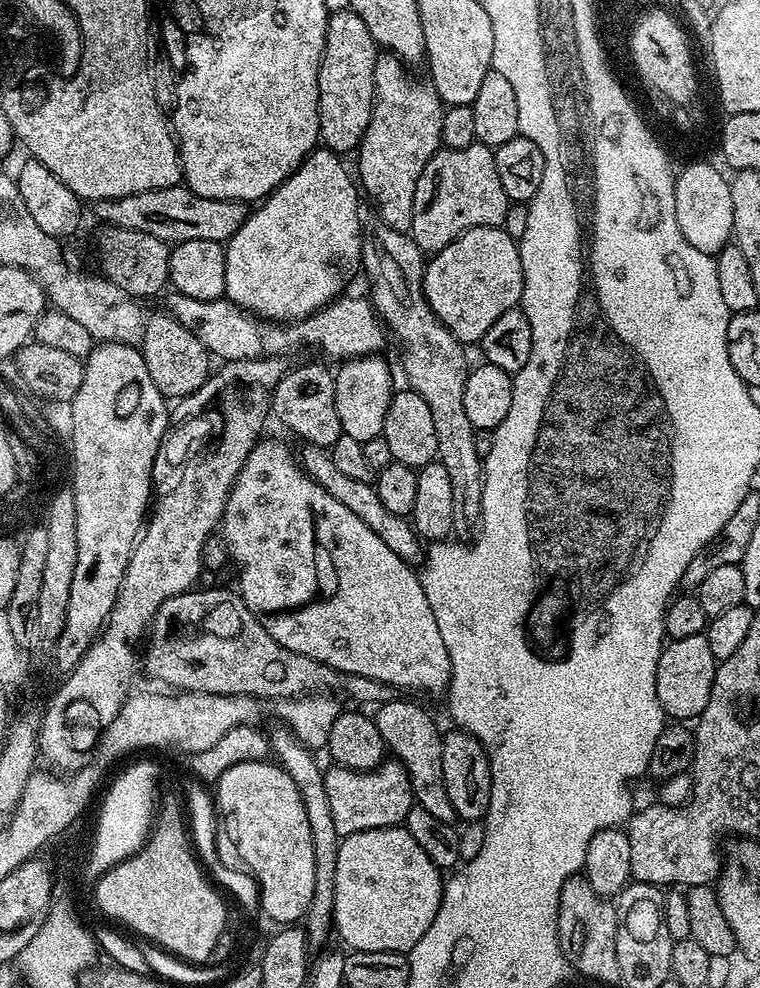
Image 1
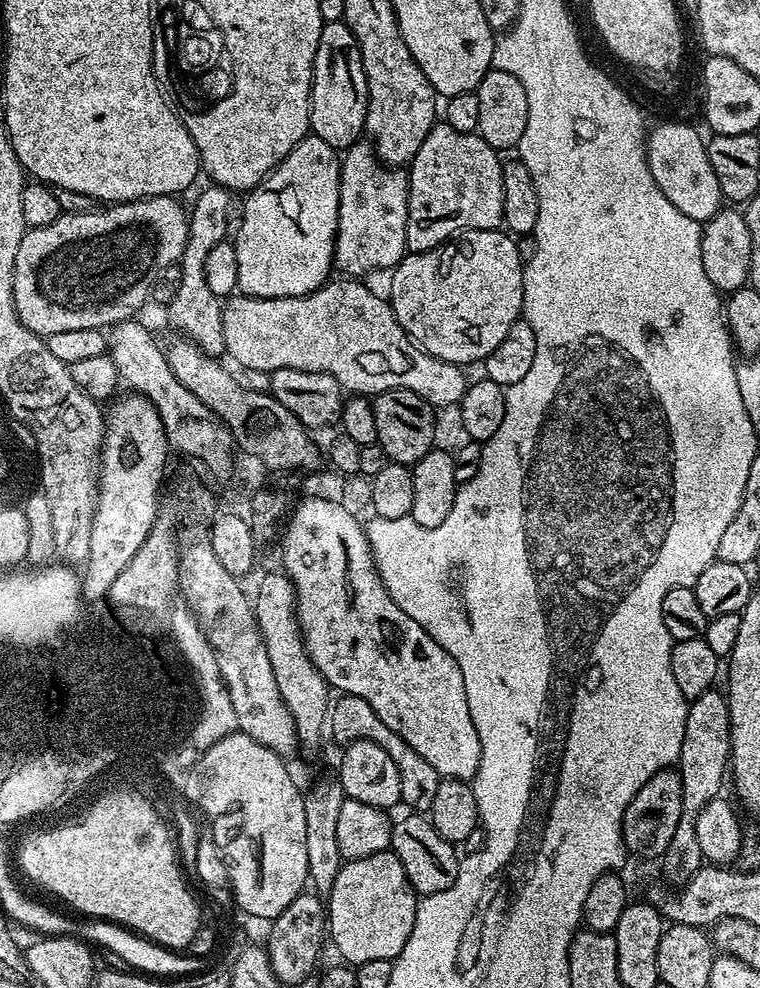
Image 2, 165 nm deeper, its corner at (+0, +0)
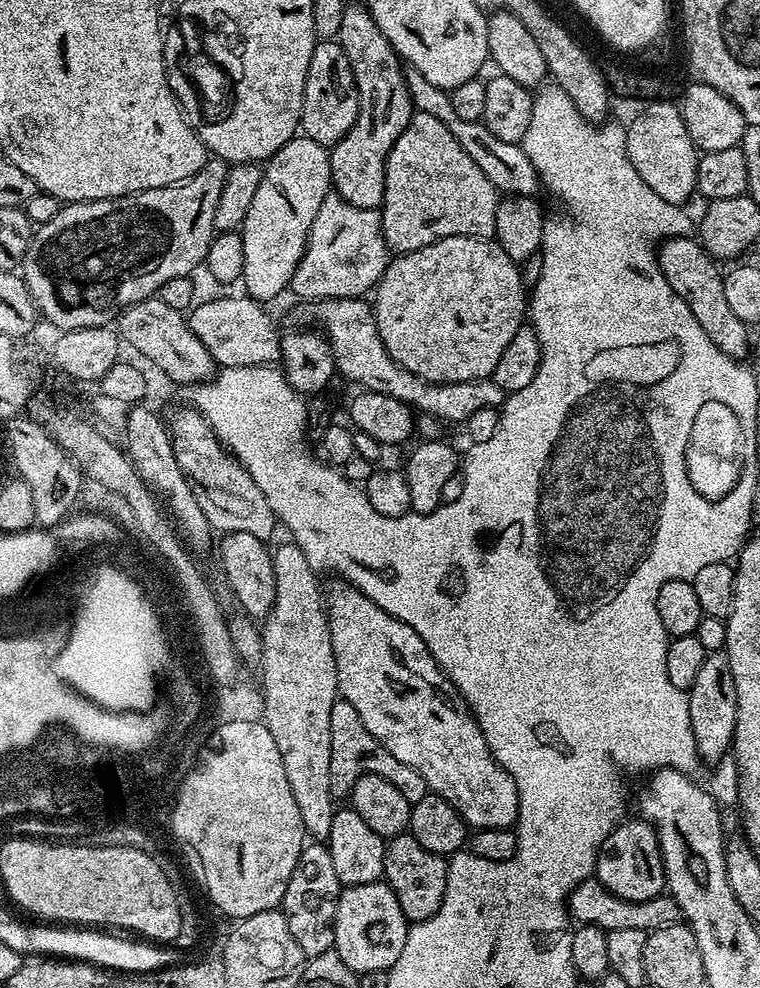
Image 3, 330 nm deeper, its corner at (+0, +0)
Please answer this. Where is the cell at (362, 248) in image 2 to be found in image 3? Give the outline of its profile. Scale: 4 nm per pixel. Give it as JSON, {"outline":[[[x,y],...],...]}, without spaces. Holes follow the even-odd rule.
{"outline":[[[332,190],[322,206],[318,206],[318,214],[308,231],[304,257],[292,275],[290,292],[301,296],[299,299],[304,302],[360,298],[380,283],[389,259],[379,211],[350,206],[350,202]]]}

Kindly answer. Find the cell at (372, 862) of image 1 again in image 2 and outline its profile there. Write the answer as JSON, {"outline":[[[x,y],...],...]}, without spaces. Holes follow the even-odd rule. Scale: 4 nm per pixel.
{"outline":[[[390,850],[357,860],[344,860],[334,878],[334,886],[326,893],[326,932],[330,944],[340,951],[344,959],[341,961],[352,966],[375,960],[393,961],[398,954],[402,954],[402,946],[406,946],[410,930],[414,930],[417,903],[416,891],[406,878],[406,870],[402,870],[402,862],[398,862]]]}

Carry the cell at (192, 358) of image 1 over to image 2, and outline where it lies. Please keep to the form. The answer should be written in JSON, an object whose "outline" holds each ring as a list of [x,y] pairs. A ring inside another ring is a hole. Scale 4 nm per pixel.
{"outline":[[[209,183],[190,204],[188,213],[188,237],[186,250],[182,250],[180,259],[180,281],[178,290],[174,290],[174,298],[166,306],[166,312],[172,319],[183,339],[191,340],[203,350],[205,356],[220,358],[225,355],[226,337],[222,334],[222,300],[210,290],[206,283],[206,257],[214,246],[225,243],[228,232],[228,207],[234,199],[233,193],[221,184]]]}

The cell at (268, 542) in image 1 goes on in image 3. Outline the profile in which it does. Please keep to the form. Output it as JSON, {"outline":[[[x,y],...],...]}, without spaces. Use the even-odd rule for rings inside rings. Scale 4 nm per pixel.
{"outline":[[[339,583],[334,585],[329,592],[327,589],[326,592],[326,611],[330,642],[333,643],[334,662],[337,666],[339,695],[346,702],[350,702],[350,706],[354,706],[354,710],[358,710],[358,718],[362,718],[362,726],[366,726],[366,730],[370,730],[370,734],[374,734],[378,743],[386,750],[390,750],[390,754],[394,754],[394,758],[398,758],[398,762],[406,762],[406,766],[410,766],[410,770],[418,770],[418,774],[422,774],[422,778],[426,778],[429,793],[446,798],[446,802],[450,802],[450,806],[454,806],[454,810],[464,819],[469,829],[512,828],[518,814],[518,790],[514,786],[514,778],[510,778],[506,774],[506,770],[502,770],[502,766],[490,754],[490,746],[486,746],[486,738],[482,734],[478,722],[469,712],[468,704],[461,698],[460,691],[452,685],[448,675],[436,665],[436,660],[432,656],[432,651],[426,646],[426,642],[422,642],[422,638],[418,638],[418,634],[410,626],[406,626],[406,622],[386,614],[386,610],[382,610],[382,606],[378,606],[370,598],[366,598],[366,594],[362,594],[353,584]]]}

